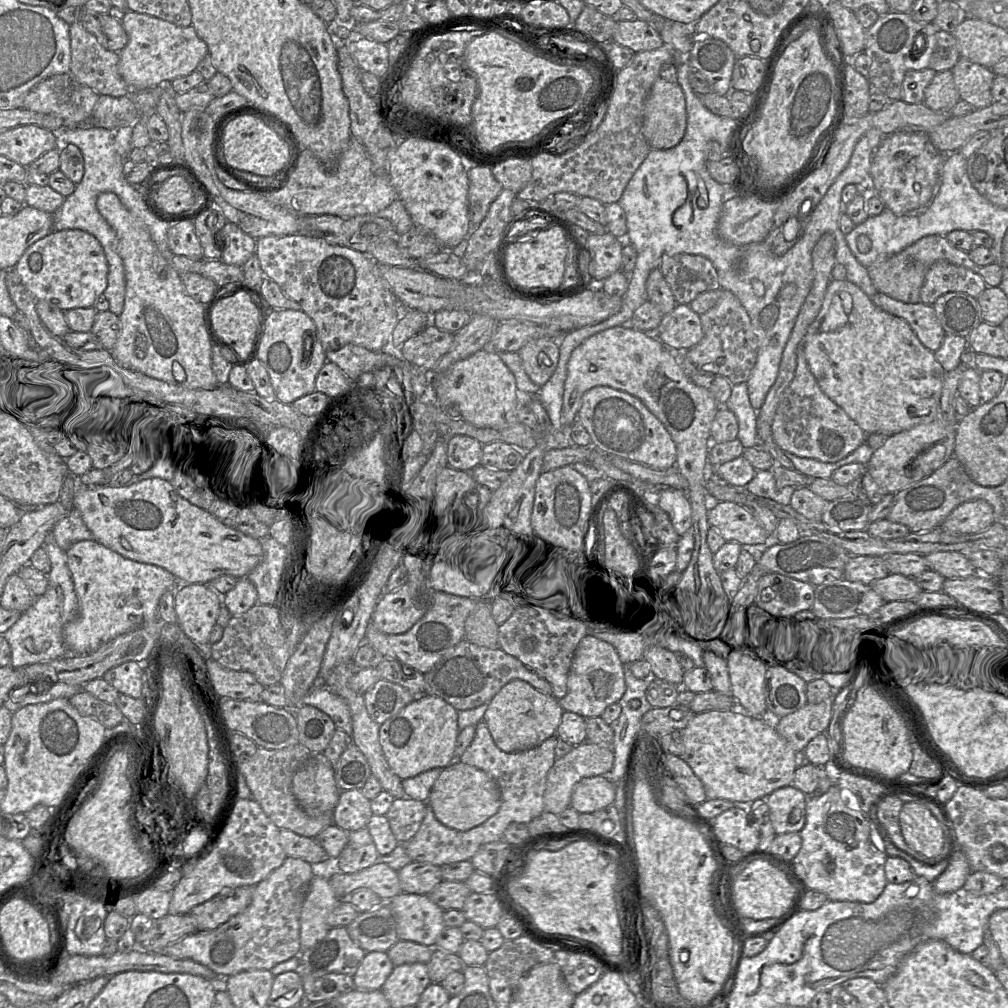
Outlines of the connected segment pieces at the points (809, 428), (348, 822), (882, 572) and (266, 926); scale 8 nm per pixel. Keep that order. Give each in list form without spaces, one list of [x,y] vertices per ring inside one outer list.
[[[802,345],[797,350],[794,377],[782,394],[772,423],[774,441],[796,456],[834,463],[865,443],[866,432],[819,387],[811,373]]]
[[[344,790],[340,792],[339,801],[333,810],[333,823],[353,832],[367,828],[372,815],[371,800],[361,790]]]
[[[851,556],[844,570],[844,579],[863,584],[871,584],[888,575],[884,560],[879,556]]]
[[[286,857],[286,859],[284,860],[284,862],[279,868],[275,869],[268,877],[266,877],[264,880],[260,881],[259,883],[253,886],[252,900],[245,910],[231,917],[227,922],[220,925],[216,929],[207,930],[207,931],[197,931],[195,933],[184,936],[183,938],[177,940],[172,944],[169,944],[168,946],[163,948],[161,952],[150,952],[150,953],[163,953],[173,958],[192,959],[210,968],[215,973],[215,975],[219,978],[227,978],[229,976],[232,976],[234,974],[237,974],[239,972],[246,971],[246,970],[256,970],[256,969],[270,970],[277,964],[287,961],[294,956],[298,956],[301,951],[301,945],[300,945],[301,909],[305,901],[305,898],[309,892],[311,880],[317,870],[318,870],[317,868],[315,868],[314,866],[312,866],[310,863],[306,862],[303,859],[295,858],[295,857]]]

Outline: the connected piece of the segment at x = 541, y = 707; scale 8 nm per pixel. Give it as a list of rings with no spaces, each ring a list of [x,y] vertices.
[[[515,679],[507,683],[488,703],[483,716],[496,746],[514,753],[531,749],[554,736],[564,710],[553,695],[546,695],[529,683]]]

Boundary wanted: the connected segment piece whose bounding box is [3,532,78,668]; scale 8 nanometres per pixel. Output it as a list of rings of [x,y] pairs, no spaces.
[[[51,532],[46,536],[43,548],[50,560],[47,589],[42,596],[35,597],[32,605],[3,634],[11,648],[11,666],[13,668],[22,668],[66,655],[63,629],[78,614],[78,599],[73,578],[67,565],[66,551],[57,545]]]

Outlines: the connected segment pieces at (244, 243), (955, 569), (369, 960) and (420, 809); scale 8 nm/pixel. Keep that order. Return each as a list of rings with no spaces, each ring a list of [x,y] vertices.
[[[226,222],[221,230],[223,251],[221,260],[229,265],[242,267],[256,250],[256,239],[234,223]]]
[[[941,551],[925,555],[929,569],[942,575],[945,579],[962,579],[974,575],[976,570],[961,552]]]
[[[368,952],[352,977],[356,989],[373,991],[382,989],[394,965],[387,952]]]
[[[395,798],[386,817],[399,843],[411,840],[419,830],[426,815],[426,802],[405,798]]]

